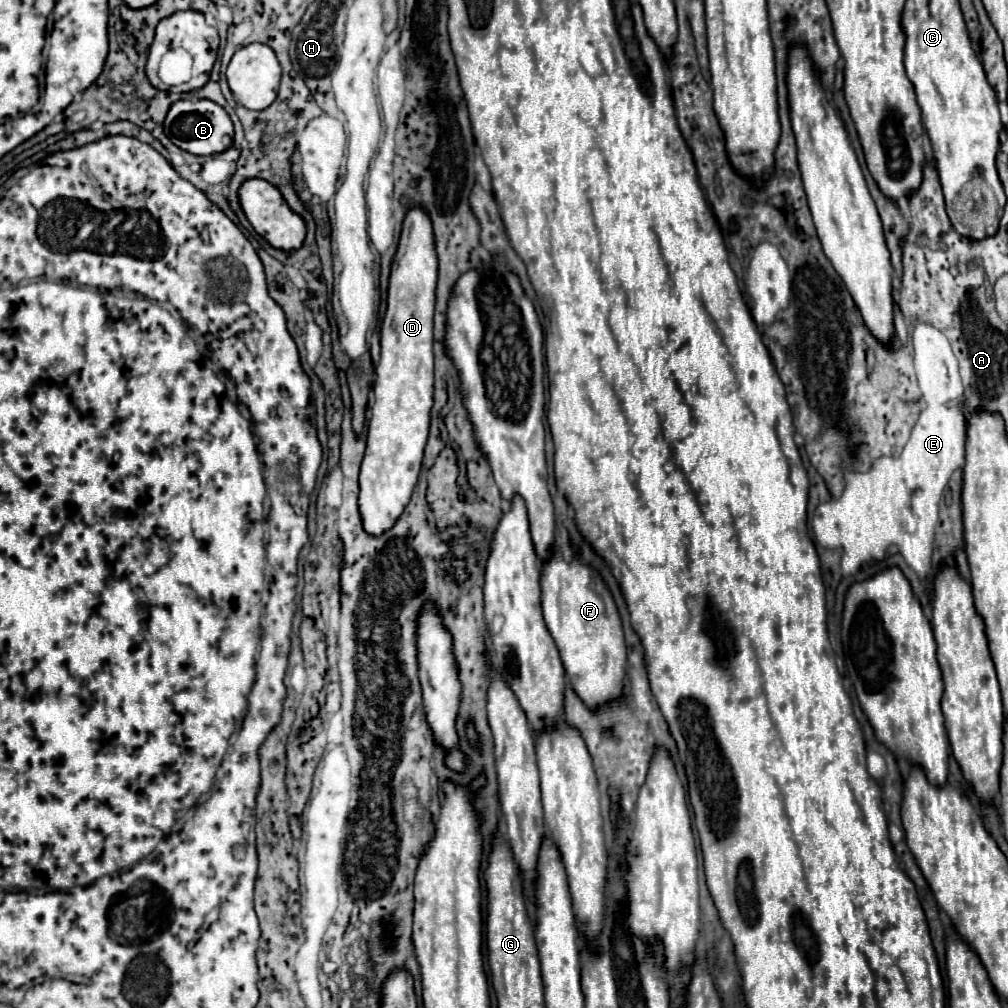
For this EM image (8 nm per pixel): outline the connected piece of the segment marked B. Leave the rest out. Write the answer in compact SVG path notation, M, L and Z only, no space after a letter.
M179 99L171 105L165 123L165 135L181 149L193 155L217 155L231 147L233 141L233 123L225 109L209 99Z

